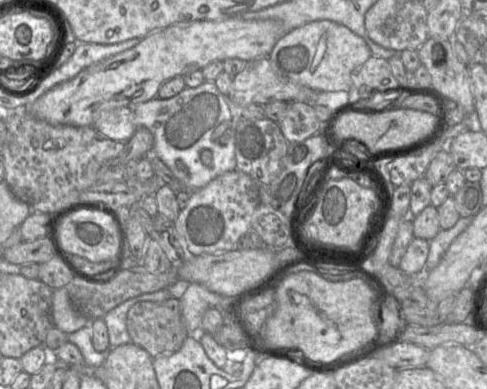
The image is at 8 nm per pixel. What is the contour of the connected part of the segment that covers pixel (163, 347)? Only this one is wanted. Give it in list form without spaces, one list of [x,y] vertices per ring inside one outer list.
[[[173,297],[161,302],[137,302],[127,312],[126,326],[131,343],[145,349],[152,358],[178,351],[188,337],[188,330],[181,315],[180,301]]]

